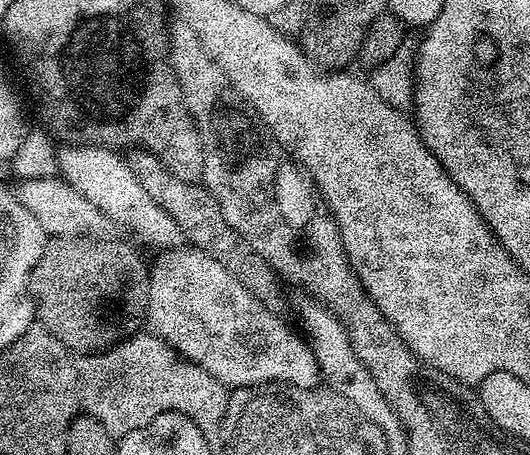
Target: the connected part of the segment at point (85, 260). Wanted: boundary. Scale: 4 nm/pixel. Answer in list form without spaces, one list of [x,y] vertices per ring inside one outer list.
[[[112,236],[52,238],[45,245],[38,264],[34,264],[28,273],[28,292],[32,295],[34,314],[39,325],[70,350],[92,352],[103,347],[103,342],[115,343],[121,335],[131,335],[139,327],[136,325],[140,318],[142,322],[145,317],[148,308],[149,267],[146,262],[144,266],[139,252],[130,243],[115,242],[114,239]]]

